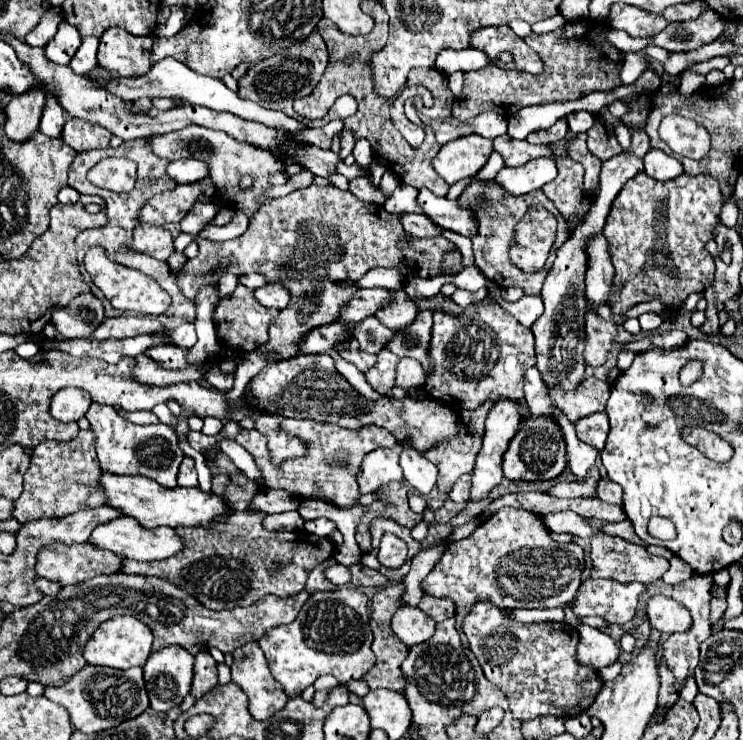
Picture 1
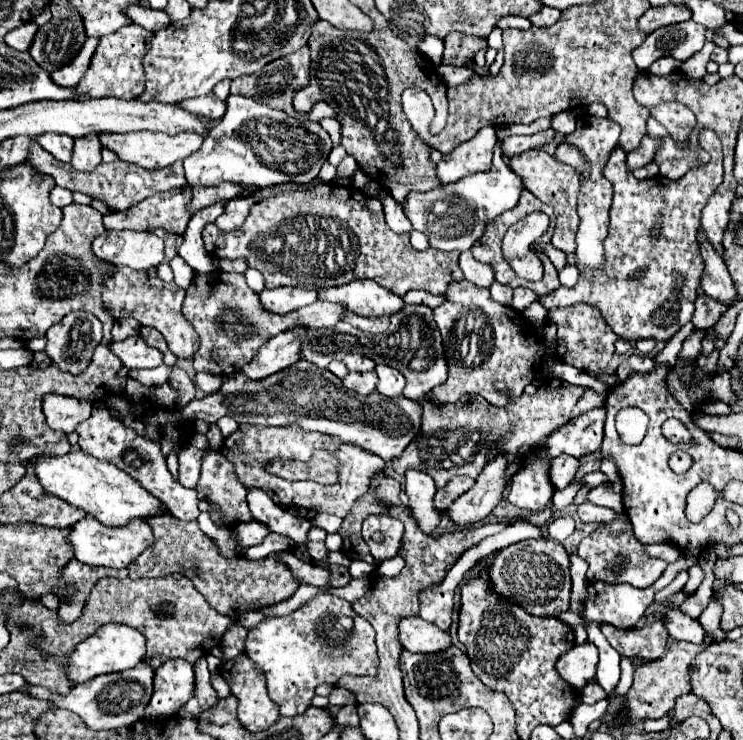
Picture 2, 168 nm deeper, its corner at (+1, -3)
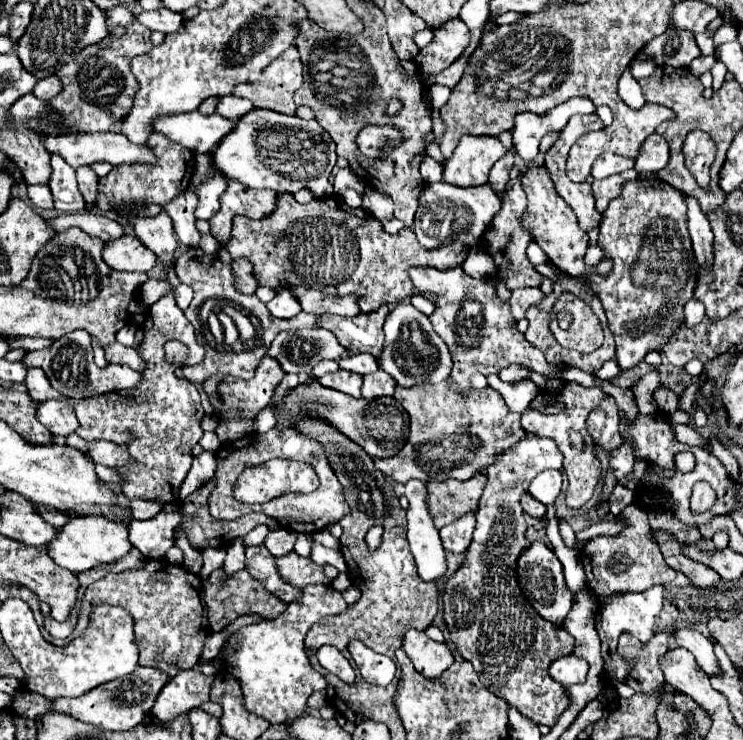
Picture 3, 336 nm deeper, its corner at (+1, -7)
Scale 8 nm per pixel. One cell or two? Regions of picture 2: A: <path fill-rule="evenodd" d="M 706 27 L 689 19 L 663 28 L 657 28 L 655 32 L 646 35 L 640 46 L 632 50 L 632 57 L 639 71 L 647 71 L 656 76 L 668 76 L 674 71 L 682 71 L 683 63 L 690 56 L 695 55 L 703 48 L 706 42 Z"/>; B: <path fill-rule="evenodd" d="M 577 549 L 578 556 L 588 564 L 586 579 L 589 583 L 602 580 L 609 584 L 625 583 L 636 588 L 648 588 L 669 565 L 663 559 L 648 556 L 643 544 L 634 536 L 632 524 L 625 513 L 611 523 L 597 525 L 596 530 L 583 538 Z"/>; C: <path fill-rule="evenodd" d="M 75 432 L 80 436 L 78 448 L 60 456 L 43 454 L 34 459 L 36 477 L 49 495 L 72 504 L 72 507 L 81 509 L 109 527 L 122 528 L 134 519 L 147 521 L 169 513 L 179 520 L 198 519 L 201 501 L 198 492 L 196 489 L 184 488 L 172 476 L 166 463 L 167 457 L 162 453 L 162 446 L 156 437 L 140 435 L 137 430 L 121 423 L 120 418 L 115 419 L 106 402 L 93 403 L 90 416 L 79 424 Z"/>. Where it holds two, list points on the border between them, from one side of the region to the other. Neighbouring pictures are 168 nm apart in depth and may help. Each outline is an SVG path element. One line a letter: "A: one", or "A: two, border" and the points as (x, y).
A: two, border (683, 62), (670, 55), (663, 55), (656, 59), (647, 70)
B: one
C: two, border (78, 448), (87, 455), (113, 463), (123, 469), (153, 494), (169, 512)

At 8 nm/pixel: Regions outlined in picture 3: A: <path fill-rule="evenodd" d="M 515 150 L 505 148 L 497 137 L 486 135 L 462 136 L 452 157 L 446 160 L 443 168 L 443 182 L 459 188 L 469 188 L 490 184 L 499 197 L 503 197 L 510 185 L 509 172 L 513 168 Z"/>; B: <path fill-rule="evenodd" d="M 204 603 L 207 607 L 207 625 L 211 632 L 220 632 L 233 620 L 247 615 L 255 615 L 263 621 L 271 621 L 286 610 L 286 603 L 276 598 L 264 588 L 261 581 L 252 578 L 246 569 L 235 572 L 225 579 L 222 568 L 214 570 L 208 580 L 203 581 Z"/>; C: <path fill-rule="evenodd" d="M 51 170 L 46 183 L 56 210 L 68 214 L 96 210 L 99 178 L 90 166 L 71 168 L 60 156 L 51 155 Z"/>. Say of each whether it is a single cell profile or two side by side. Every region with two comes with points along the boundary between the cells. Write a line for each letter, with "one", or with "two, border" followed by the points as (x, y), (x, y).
A: two, border (509, 150), (489, 170), (487, 182)
B: one
C: two, border (75, 169), (77, 190), (88, 209)

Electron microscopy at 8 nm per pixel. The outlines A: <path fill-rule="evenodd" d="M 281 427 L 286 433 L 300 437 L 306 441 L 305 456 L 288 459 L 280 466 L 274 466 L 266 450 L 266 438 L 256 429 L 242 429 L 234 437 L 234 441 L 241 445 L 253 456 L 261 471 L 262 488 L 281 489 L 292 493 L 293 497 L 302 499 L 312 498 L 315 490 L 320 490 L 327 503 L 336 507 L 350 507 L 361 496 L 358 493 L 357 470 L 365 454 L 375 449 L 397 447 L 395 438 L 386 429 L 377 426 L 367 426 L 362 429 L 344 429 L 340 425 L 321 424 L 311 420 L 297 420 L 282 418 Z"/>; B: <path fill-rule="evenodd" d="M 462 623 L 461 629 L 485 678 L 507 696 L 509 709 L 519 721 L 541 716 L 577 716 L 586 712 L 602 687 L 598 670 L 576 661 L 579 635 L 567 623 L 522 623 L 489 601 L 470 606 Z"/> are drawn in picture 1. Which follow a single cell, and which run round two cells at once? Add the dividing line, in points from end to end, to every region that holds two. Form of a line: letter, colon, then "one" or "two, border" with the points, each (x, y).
A: one
B: one

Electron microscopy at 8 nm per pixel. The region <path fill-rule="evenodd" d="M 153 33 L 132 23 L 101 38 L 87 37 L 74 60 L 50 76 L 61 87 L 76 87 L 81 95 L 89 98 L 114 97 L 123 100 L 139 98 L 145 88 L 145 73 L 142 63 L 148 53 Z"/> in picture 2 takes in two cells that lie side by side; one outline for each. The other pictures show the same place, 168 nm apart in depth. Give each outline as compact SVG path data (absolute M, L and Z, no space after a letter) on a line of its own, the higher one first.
M132 23L99 38L99 44L92 55L88 71L75 85L81 95L89 98L114 97L123 100L139 98L145 88L145 73L142 63L148 53L153 33Z
M87 37L72 62L50 73L53 83L59 84L61 87L75 87L75 85L78 85L81 77L84 77L84 73L88 71L92 55L98 44L99 38Z

